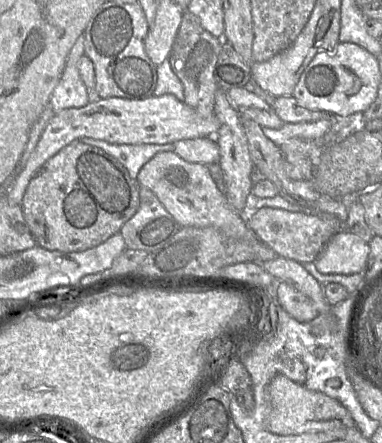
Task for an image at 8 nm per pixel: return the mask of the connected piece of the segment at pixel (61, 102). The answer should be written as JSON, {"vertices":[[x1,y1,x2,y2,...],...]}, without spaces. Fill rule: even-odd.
{"vertices":[[84,33,77,38,67,58,64,72,54,88,50,106,54,113,68,108,80,108,89,103,86,86,83,83,78,62,84,55]]}

